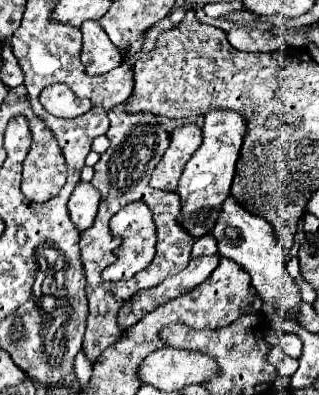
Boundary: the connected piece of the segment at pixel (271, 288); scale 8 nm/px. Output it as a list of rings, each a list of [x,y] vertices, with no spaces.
[[[228,196],[212,234],[218,242],[218,254],[240,264],[250,274],[252,286],[256,288],[260,298],[274,302],[274,310],[268,314],[270,322],[274,322],[276,318],[286,318],[286,316],[296,318],[290,314],[290,310],[298,308],[298,304],[302,302],[300,290],[298,290],[294,278],[286,270],[288,254],[280,248],[280,244],[272,232],[272,226],[264,218],[246,212],[232,196]]]

